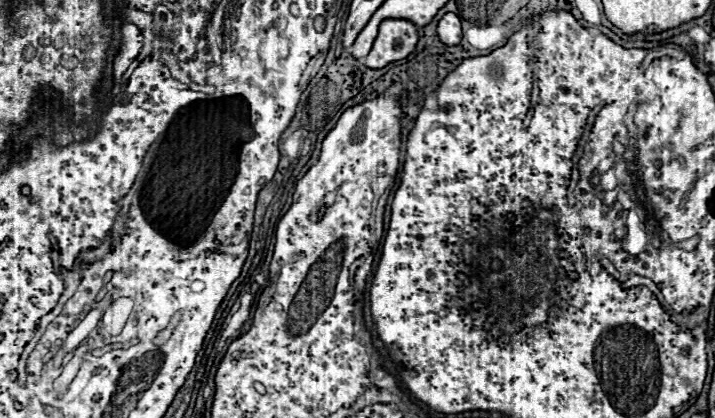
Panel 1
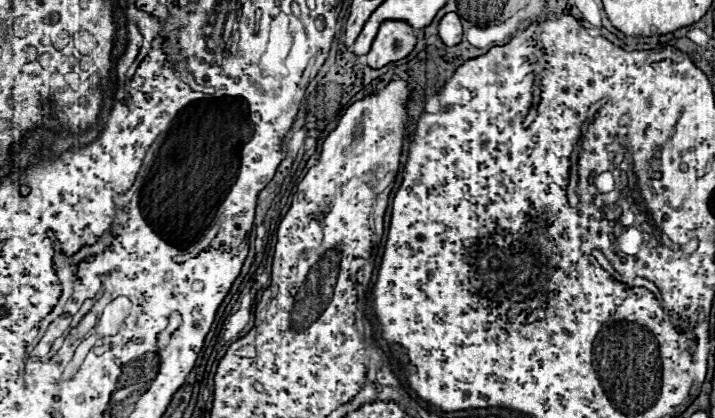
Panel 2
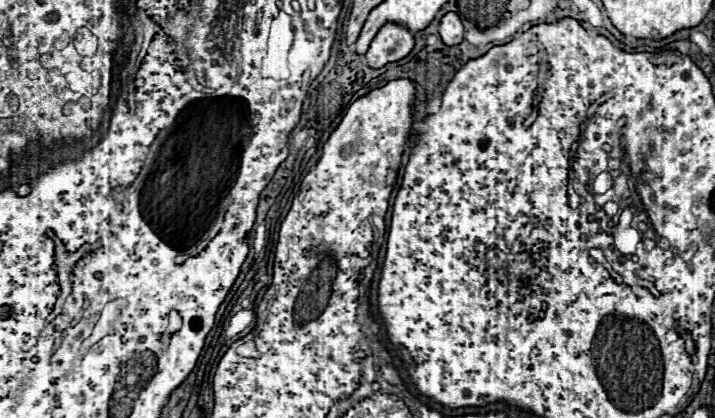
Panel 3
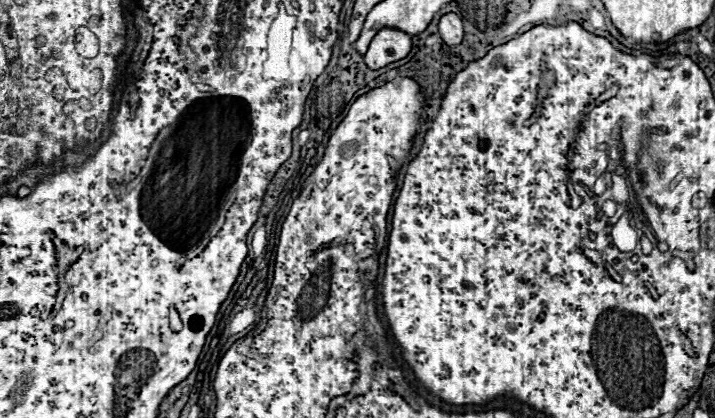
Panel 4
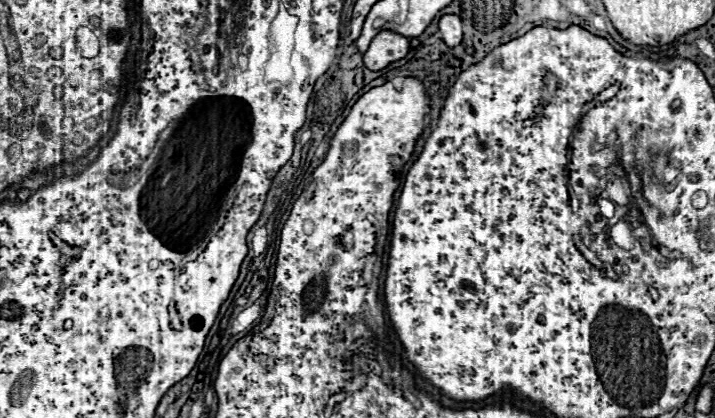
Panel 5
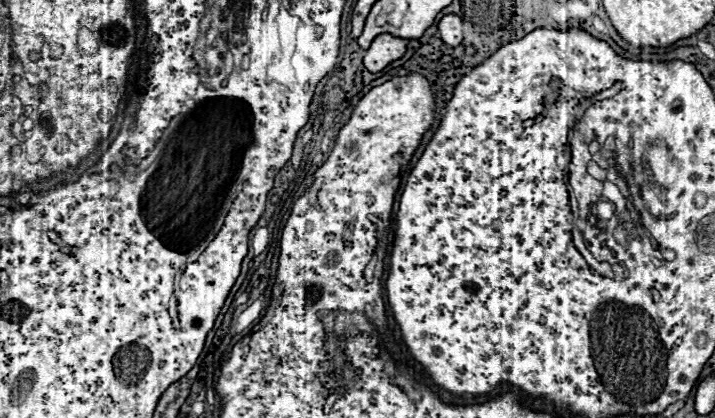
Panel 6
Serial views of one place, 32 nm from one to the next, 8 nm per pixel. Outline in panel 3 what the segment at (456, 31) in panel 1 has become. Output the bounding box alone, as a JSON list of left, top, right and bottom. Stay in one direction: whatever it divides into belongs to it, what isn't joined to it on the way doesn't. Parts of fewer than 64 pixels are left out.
[440,12,464,46]

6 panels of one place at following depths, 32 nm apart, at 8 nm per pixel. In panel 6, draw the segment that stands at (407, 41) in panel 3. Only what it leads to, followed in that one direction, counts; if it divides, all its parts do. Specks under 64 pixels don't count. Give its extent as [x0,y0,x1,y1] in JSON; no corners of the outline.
[364,34,406,72]

